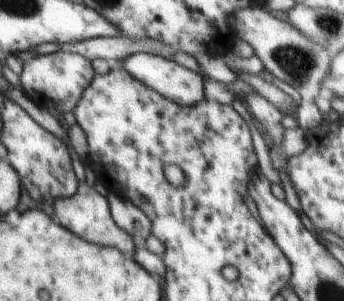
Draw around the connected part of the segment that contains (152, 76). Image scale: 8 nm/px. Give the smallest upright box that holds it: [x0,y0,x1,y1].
[122,52,205,106]

